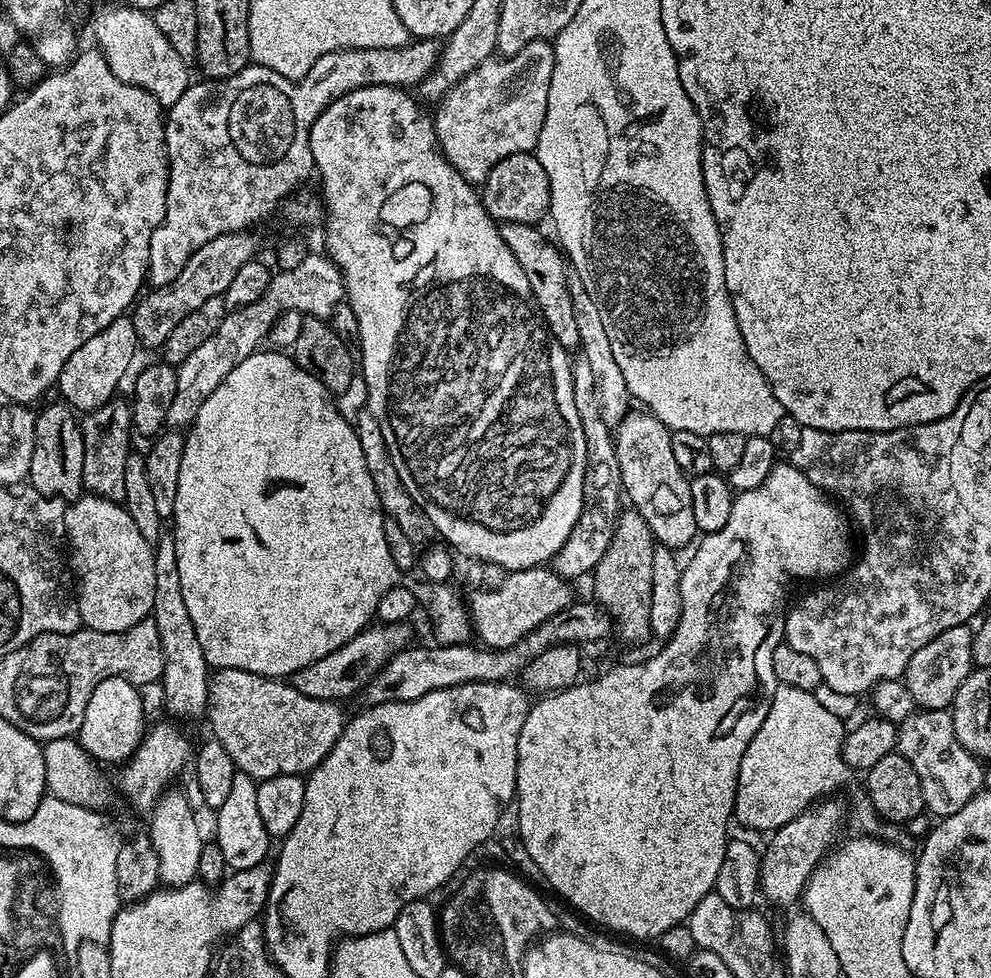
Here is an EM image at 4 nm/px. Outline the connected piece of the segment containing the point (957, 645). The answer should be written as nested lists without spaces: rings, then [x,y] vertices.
[[[968,624],[950,626],[950,630],[942,630],[938,638],[926,642],[914,658],[904,667],[903,684],[909,688],[910,694],[920,710],[951,709],[954,698],[958,694],[958,686],[966,682],[966,678],[974,670],[972,662],[972,633]]]

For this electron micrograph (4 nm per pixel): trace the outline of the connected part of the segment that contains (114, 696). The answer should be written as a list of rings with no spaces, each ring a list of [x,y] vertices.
[[[121,676],[106,678],[94,688],[76,736],[81,747],[95,761],[106,760],[110,764],[119,765],[136,752],[137,746],[143,740],[146,731],[144,720],[146,721],[146,713],[137,685]]]

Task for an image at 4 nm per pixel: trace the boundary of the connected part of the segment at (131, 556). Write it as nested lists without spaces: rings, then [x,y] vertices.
[[[81,495],[65,507],[64,530],[66,544],[70,549],[70,564],[74,569],[74,592],[81,625],[99,632],[125,632],[130,630],[130,626],[149,619],[154,606],[156,554],[153,545],[142,538],[141,531],[134,524],[134,519],[127,512],[125,505],[101,496]]]

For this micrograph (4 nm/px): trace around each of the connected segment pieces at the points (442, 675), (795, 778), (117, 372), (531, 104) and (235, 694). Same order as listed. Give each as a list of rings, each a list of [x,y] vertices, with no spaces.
[[[573,602],[557,614],[552,616],[545,624],[540,624],[528,636],[523,636],[517,644],[509,648],[486,648],[483,646],[475,646],[471,643],[458,645],[439,645],[431,646],[432,648],[416,648],[417,646],[409,646],[402,649],[401,652],[395,652],[386,662],[386,666],[382,666],[382,670],[378,670],[378,674],[372,681],[366,685],[362,693],[362,699],[365,705],[385,704],[386,702],[394,702],[401,700],[402,702],[410,702],[414,698],[422,698],[426,694],[430,694],[434,690],[442,690],[450,686],[458,686],[459,684],[473,684],[474,682],[508,682],[513,678],[519,677],[532,659],[536,659],[543,651],[550,650],[559,644],[575,644],[586,646],[592,644],[595,640],[604,640],[613,631],[614,625],[607,612],[595,602],[589,604],[579,604]]]
[[[779,685],[766,716],[743,754],[733,817],[746,828],[773,832],[817,799],[831,795],[852,775],[843,759],[845,723],[819,705],[815,693]]]
[[[131,317],[115,319],[105,330],[100,330],[67,359],[56,383],[63,395],[63,401],[75,411],[87,414],[113,399],[117,393],[118,382],[126,369],[135,363],[139,344]]]
[[[535,40],[513,56],[483,60],[439,101],[437,108],[440,109],[434,112],[434,123],[440,151],[472,185],[483,185],[490,170],[494,170],[494,166],[502,162],[502,158],[510,158],[510,154],[532,152],[535,149],[546,118],[550,78],[554,74],[555,65],[555,47],[547,40]]]
[[[222,668],[208,682],[206,721],[212,727],[214,739],[226,746],[226,754],[230,754],[236,771],[245,772],[259,782],[275,776],[304,776],[314,771],[326,754],[330,754],[342,734],[346,715],[340,708],[343,707],[334,700],[306,698],[306,694],[294,690],[287,679],[259,676],[237,668]]]

